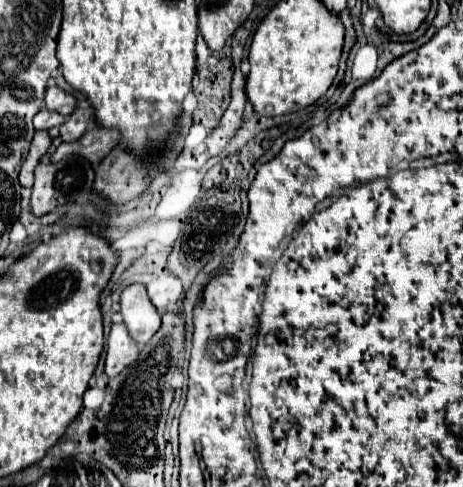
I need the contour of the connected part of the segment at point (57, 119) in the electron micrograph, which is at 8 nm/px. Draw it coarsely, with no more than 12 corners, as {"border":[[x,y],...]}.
{"border":[[47,107],[33,119],[33,125],[39,129],[51,129],[61,125],[65,117]]}

